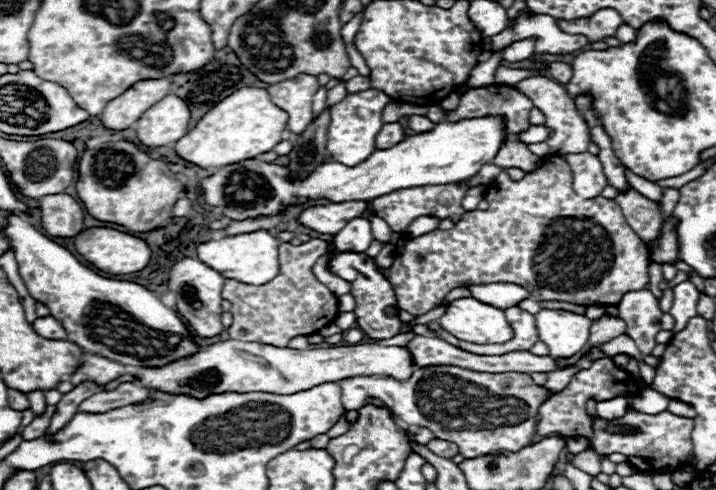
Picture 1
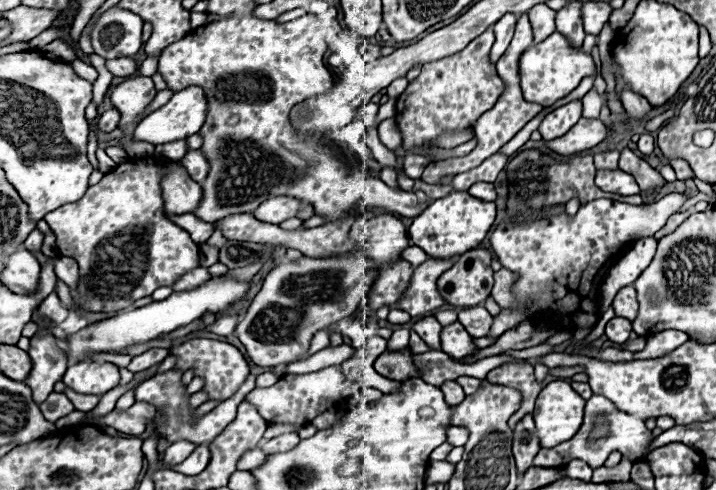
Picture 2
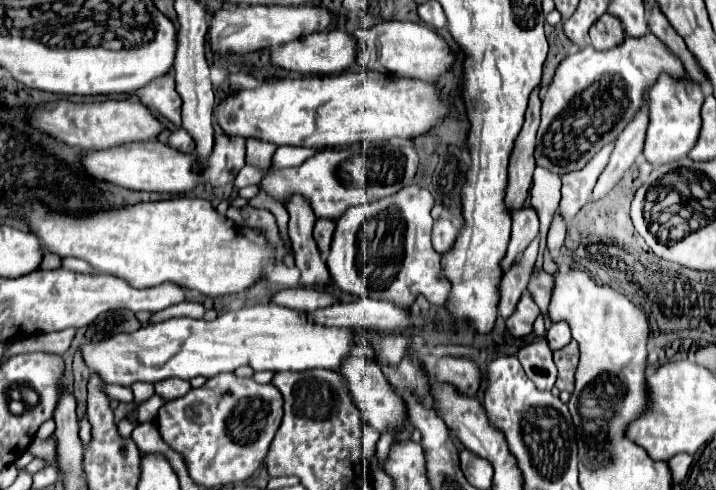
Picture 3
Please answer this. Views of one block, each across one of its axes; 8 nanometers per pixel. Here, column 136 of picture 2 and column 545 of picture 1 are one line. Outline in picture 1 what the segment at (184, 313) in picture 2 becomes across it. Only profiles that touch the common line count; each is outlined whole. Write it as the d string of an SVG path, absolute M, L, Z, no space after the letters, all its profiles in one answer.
M542 308L536 314L540 340L550 348L554 358L570 358L578 354L590 336L590 318L568 310Z

